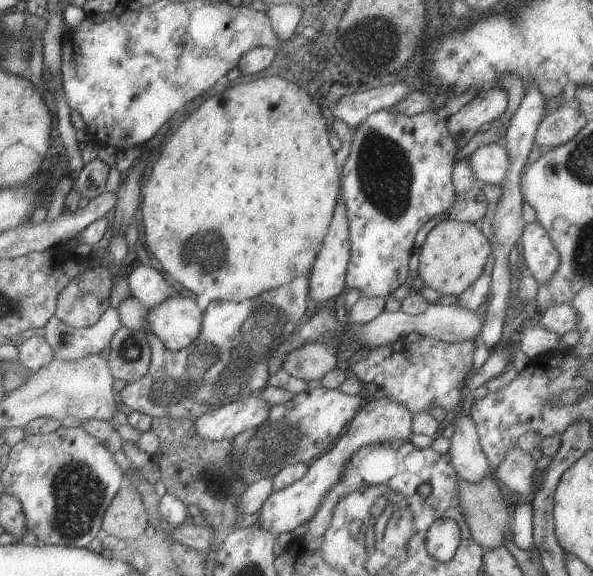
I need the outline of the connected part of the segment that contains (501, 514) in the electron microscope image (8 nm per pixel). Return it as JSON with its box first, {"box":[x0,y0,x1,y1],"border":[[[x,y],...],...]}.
{"box":[457,475,509,549],"border":[[[457,475],[457,499],[463,519],[473,541],[483,549],[493,549],[502,545],[501,541],[509,529],[509,511],[507,511],[509,501],[502,498],[499,491],[494,478],[484,476],[481,477],[481,481],[477,479],[475,483],[467,483],[463,481],[463,477]]]}

